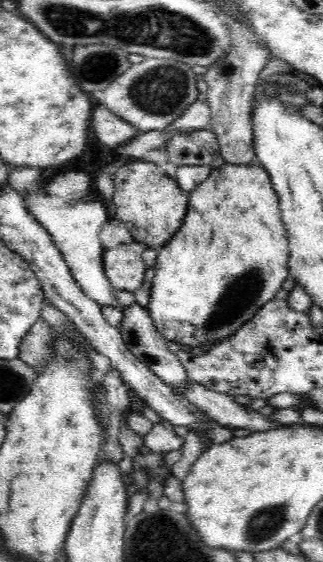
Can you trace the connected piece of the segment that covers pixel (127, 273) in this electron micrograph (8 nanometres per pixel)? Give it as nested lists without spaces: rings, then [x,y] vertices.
[[[135,240],[103,249],[104,269],[115,289],[134,292],[143,284],[147,267],[140,256],[148,248],[143,242]]]

